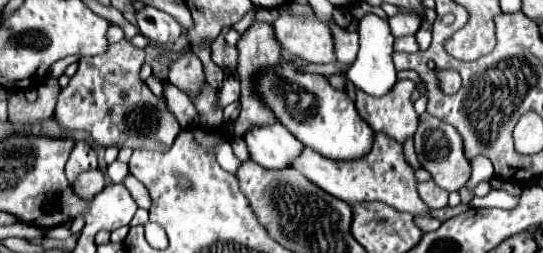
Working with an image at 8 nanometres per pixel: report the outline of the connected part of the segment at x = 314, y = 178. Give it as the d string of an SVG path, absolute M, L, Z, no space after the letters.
M375 133L371 151L363 159L355 159L355 163L335 163L305 147L303 155L299 155L299 159L295 159L295 165L291 163L291 167L303 173L311 183L321 187L323 191L347 203L383 201L399 211L409 211L411 215L425 215L429 211L429 207L419 199L415 191L417 181L413 177L413 169L403 159L401 143L383 133Z

